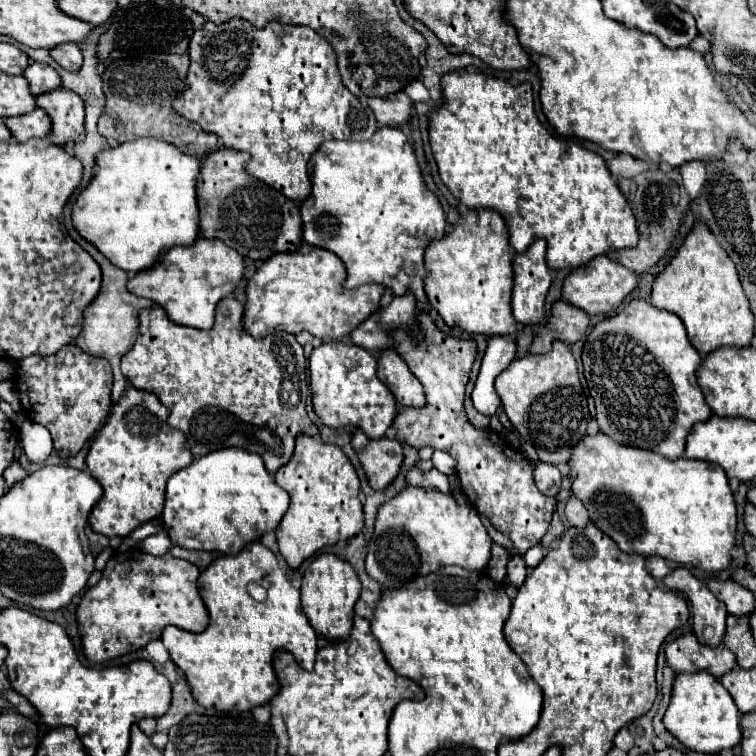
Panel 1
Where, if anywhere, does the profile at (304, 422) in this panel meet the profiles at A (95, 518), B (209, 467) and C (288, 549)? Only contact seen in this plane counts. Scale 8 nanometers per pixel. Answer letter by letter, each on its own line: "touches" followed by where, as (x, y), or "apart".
A: touches (167, 417)
B: touches (240, 448)
C: touches (294, 449)

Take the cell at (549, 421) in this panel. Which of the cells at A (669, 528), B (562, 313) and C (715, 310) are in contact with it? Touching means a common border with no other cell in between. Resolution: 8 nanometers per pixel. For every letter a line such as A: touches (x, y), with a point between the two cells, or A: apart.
A: touches (573, 446)
B: touches (551, 347)
C: apart

